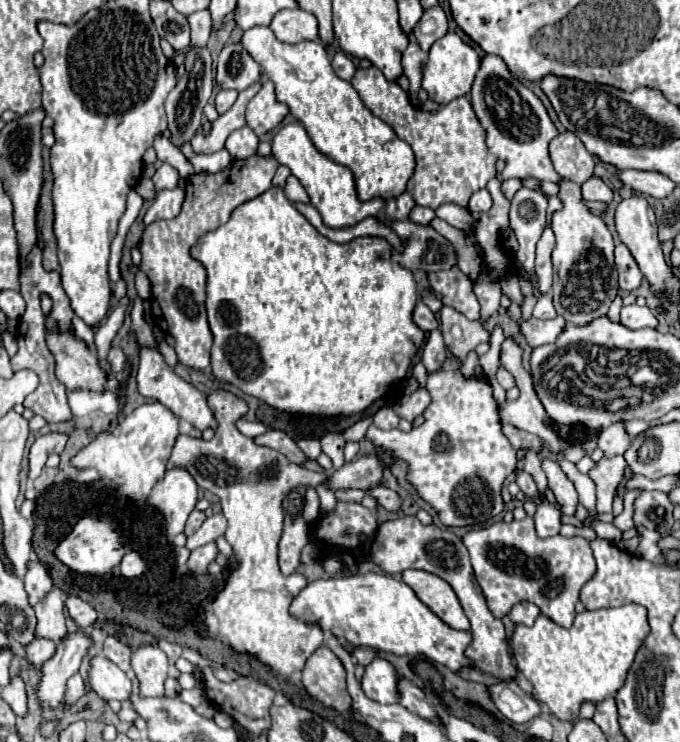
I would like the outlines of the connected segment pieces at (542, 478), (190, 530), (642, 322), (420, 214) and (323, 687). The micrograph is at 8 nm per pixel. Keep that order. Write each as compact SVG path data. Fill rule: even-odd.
M528 452L528 454L526 454L524 472L528 472L528 474L534 478L536 486L538 486L538 492L544 494L544 490L548 488L548 480L546 480L546 474L544 474L544 470L542 470L542 464L540 464L536 452Z
M192 510L192 514L188 516L188 520L186 520L186 526L184 526L184 534L186 536L192 536L198 528L200 528L200 524L206 520L206 514L202 512L202 510Z
M638 304L622 306L620 322L622 322L626 328L630 328L630 330L658 328L658 318L652 314L652 310L650 310L648 306L638 306Z
M414 206L412 208L412 214L410 214L410 220L412 222L418 222L418 224L430 224L430 220L434 218L434 210L432 208L424 208L424 206Z
M320 646L306 662L302 684L310 696L328 708L352 708L346 690L346 672L330 648Z

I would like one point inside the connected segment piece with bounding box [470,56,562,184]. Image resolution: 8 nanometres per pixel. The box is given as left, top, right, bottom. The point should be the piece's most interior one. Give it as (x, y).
(518, 128)

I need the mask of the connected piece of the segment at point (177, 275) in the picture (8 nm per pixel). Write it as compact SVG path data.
M254 154L246 160L232 162L228 168L216 174L194 174L186 180L186 200L182 212L172 220L158 220L150 224L142 234L140 270L152 282L152 318L164 332L176 338L174 348L178 360L190 368L204 370L210 364L212 346L212 332L208 328L204 310L206 270L190 256L190 248L202 234L228 222L236 206L266 192L272 186L276 168L278 162L274 156L262 158Z

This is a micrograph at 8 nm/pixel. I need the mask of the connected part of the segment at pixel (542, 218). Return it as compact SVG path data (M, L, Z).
M520 188L512 198L510 230L516 234L516 240L520 244L514 258L516 264L524 270L534 270L534 250L546 226L546 206L546 196L530 188Z

